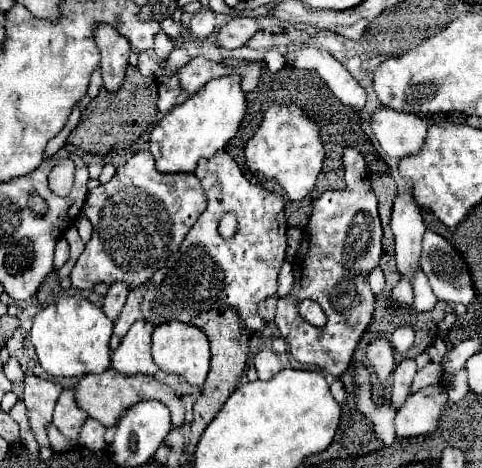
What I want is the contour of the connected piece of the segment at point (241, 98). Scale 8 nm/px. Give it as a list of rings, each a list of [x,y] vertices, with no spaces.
[[[221,76],[209,80],[195,96],[167,112],[151,132],[149,152],[155,156],[161,172],[193,172],[199,158],[209,158],[221,150],[239,130],[247,110],[247,98],[241,90],[241,76]]]

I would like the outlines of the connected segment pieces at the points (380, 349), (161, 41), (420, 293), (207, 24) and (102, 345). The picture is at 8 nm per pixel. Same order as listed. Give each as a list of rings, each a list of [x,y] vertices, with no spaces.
[[[383,337],[373,338],[367,344],[367,358],[375,374],[385,380],[394,371],[395,359],[390,342]]]
[[[159,32],[157,36],[155,36],[155,46],[153,46],[153,52],[155,52],[155,56],[159,58],[159,60],[167,60],[167,56],[173,52],[173,42],[171,42],[171,38],[167,38],[167,34],[163,34],[163,32]]]
[[[421,268],[413,274],[411,286],[413,286],[413,300],[415,300],[415,302],[413,302],[413,308],[415,308],[417,312],[427,312],[427,310],[431,310],[431,308],[435,306],[437,298],[435,298],[435,294],[433,294],[429,282],[427,282],[427,276],[423,274]]]
[[[203,8],[201,12],[195,14],[191,20],[191,38],[197,42],[205,42],[209,34],[215,30],[215,12],[211,8]]]
[[[63,296],[37,312],[37,316],[33,318],[31,342],[45,372],[49,372],[51,376],[71,378],[83,374],[99,374],[109,368],[111,334],[113,322],[97,304],[81,296]]]

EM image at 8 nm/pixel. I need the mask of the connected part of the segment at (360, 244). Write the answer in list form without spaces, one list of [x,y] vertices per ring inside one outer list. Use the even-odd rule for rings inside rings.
[[[346,148],[345,154],[341,158],[341,164],[343,164],[341,190],[325,190],[323,194],[319,194],[313,200],[313,210],[311,210],[311,216],[309,216],[309,224],[305,226],[303,242],[299,246],[297,258],[293,260],[295,284],[293,284],[293,290],[287,298],[277,300],[277,314],[275,314],[275,324],[277,324],[279,332],[285,336],[287,344],[289,344],[289,350],[291,350],[291,356],[297,362],[319,366],[321,370],[329,372],[335,378],[339,378],[349,368],[351,356],[353,356],[365,328],[371,322],[371,316],[373,316],[373,310],[375,310],[375,296],[369,288],[367,274],[375,266],[379,266],[381,236],[383,236],[381,222],[379,222],[379,212],[377,212],[377,198],[371,190],[369,172],[367,172],[363,156],[355,148]],[[305,298],[311,298],[311,300],[319,302],[323,306],[323,310],[327,312],[329,320],[323,328],[311,326],[299,314],[295,300],[305,300]]]

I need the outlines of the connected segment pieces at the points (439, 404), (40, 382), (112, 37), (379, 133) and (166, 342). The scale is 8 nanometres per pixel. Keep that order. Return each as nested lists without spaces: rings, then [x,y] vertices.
[[[427,386],[411,394],[397,410],[395,436],[407,438],[433,432],[443,410],[443,400],[447,400],[447,394],[441,386]]]
[[[25,374],[23,382],[23,402],[27,406],[29,422],[33,428],[34,436],[41,446],[50,448],[47,438],[47,426],[51,424],[55,400],[63,392],[61,384],[37,378],[33,374]]]
[[[99,26],[95,34],[95,42],[101,50],[99,68],[103,76],[103,88],[109,92],[117,92],[125,78],[131,46],[111,26]]]
[[[381,106],[371,114],[371,128],[381,148],[391,158],[403,158],[419,152],[429,124],[419,114],[397,112],[389,106]]]
[[[167,322],[159,324],[153,332],[153,362],[165,372],[165,374],[177,374],[183,376],[193,386],[203,386],[207,372],[209,372],[209,340],[203,330],[199,330],[193,324],[183,322]]]

